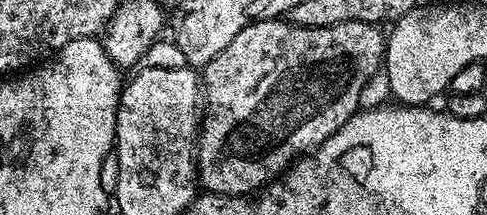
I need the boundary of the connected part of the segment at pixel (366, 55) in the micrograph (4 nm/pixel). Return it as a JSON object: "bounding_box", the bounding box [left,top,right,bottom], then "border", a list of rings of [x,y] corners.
{"bounding_box":[197,18,386,198],"border":[[[268,18],[246,24],[241,34],[237,34],[237,38],[233,38],[233,42],[229,42],[229,46],[225,46],[225,50],[217,54],[217,58],[213,58],[201,68],[201,100],[205,107],[201,112],[201,123],[197,133],[198,183],[202,187],[204,184],[207,187],[206,191],[216,196],[243,198],[246,197],[246,192],[258,193],[268,182],[282,176],[299,157],[320,148],[333,134],[337,134],[337,130],[341,130],[341,126],[345,126],[345,122],[349,122],[351,116],[360,111],[358,98],[361,90],[375,73],[384,67],[386,48],[384,29],[365,22],[341,22],[328,28],[302,28],[283,18]]]}

